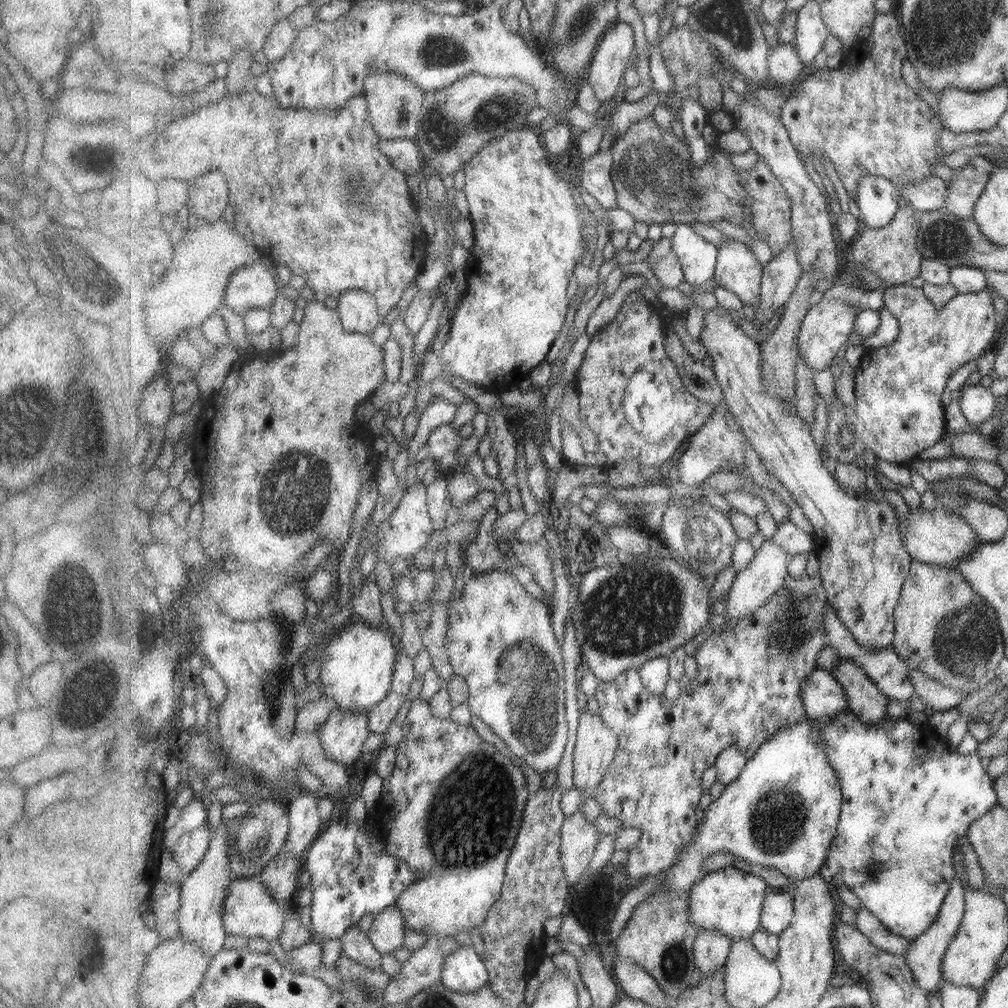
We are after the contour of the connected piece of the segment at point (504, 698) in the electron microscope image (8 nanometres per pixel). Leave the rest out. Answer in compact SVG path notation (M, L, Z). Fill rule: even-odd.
M489 569L474 573L464 586L457 602L449 604L446 644L449 663L454 674L465 677L470 686L469 706L489 724L507 744L510 750L533 770L544 774L558 768L567 749L569 724L565 716L565 664L563 650L553 632L552 608L546 600L530 593L511 573Z

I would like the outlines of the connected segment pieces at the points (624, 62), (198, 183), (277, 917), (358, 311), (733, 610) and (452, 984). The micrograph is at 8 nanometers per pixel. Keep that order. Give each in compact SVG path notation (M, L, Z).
M619 22L603 36L587 79L600 104L613 100L619 90L635 50L635 40L633 26L625 22Z
M207 172L188 185L189 202L185 206L186 214L195 221L205 223L214 223L221 219L233 191L223 172Z
M249 877L244 879L235 879L229 884L227 900L225 900L225 912L223 912L223 921L225 921L225 931L227 936L241 936L248 938L259 938L265 941L276 940L279 942L283 932L285 920L293 906L279 905L267 885L263 883L262 877Z
M347 291L338 298L339 311L344 329L350 333L375 334L382 324L378 300L363 291Z
M773 538L767 540L758 551L759 553L754 555L754 559L748 566L738 571L731 584L730 591L727 594L729 596L728 612L731 622L727 623L737 623L737 621L741 621L745 616L769 603L775 593L783 588L783 584L789 577L787 565L790 554L779 544L776 544Z
M462 946L446 956L442 983L454 992L474 994L490 983L490 973L473 946Z

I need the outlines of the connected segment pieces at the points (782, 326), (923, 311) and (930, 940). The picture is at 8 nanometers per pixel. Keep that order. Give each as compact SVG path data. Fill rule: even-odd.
M814 270L812 274L803 274L799 280L797 288L793 296L785 303L785 309L782 320L776 328L768 334L767 338L761 342L761 353L763 353L763 377L765 377L765 385L771 395L781 395L785 397L789 403L797 404L797 362L799 360L799 335L801 332L801 324L805 318L811 302L809 298L815 292L815 284L819 283L822 278L822 270Z
M910 284L886 287L882 292L884 306L899 323L899 334L893 343L871 348L862 356L854 376L854 407L843 405L840 409L832 408L829 414L826 432L827 454L839 462L855 463L867 448L882 460L906 466L913 464L921 452L943 440L948 432L945 421L946 407L943 404L943 392L947 390L947 382L955 370L959 370L971 360L978 359L985 354L985 350L991 348L999 330L999 318L988 289L981 292L957 293L940 311L933 308L933 302L921 292L921 288L915 288ZM845 426L855 435L855 442L847 446L847 449L839 440L841 429Z
M955 878L954 882L951 883L949 894L943 901L938 919L931 925L931 928L927 929L927 932L924 932L921 936L918 936L918 939L911 942L908 952L905 954L910 968L914 970L918 984L924 990L929 990L930 992L938 991L944 982L944 973L942 970L944 957L961 928L965 914L965 902L965 884L959 878Z

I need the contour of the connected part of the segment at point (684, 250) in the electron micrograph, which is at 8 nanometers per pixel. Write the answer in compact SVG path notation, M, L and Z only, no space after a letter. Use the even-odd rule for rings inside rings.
M689 224L679 225L672 238L671 249L679 256L689 285L703 285L714 278L719 246L707 242Z

